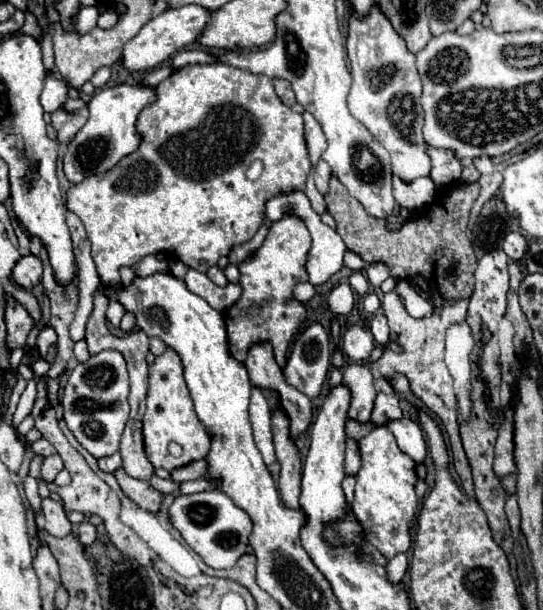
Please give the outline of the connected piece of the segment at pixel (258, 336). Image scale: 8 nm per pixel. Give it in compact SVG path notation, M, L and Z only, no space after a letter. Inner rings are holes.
M280 220L274 222L264 244L252 256L252 260L240 264L240 284L244 288L240 300L226 312L226 328L230 350L238 360L246 358L246 348L254 340L270 340L274 344L274 354L284 368L286 350L304 322L304 306L292 298L292 290L298 282L306 282L306 252L310 250L310 232L302 220Z

